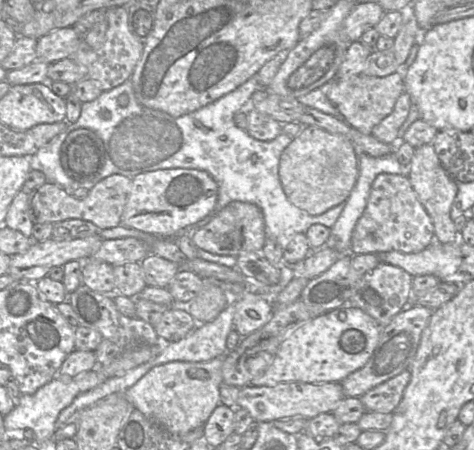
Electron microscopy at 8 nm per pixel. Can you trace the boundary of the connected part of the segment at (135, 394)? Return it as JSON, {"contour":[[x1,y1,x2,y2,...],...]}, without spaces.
{"contour":[[224,357,207,362,174,361,156,366,122,395,148,420,170,433,184,434,203,427,219,405]]}

